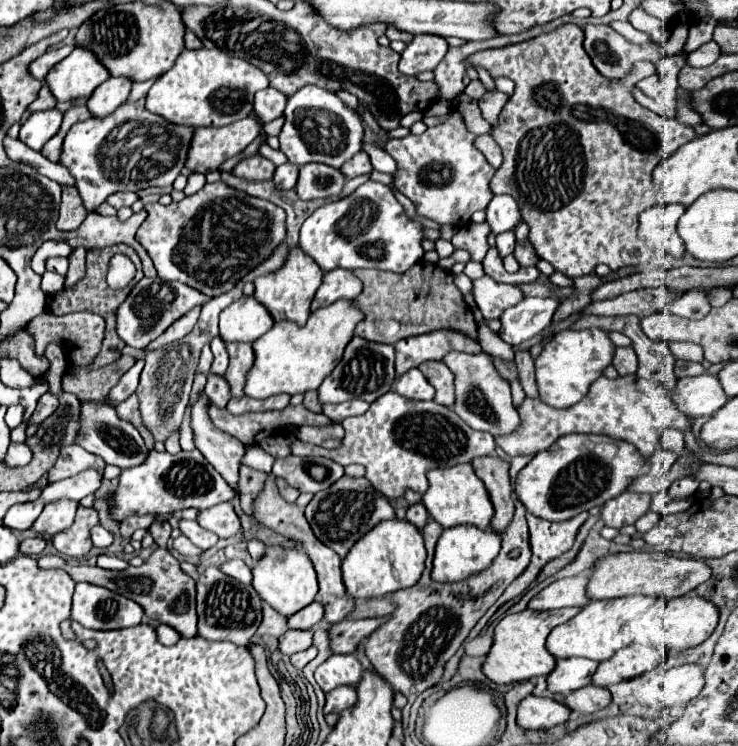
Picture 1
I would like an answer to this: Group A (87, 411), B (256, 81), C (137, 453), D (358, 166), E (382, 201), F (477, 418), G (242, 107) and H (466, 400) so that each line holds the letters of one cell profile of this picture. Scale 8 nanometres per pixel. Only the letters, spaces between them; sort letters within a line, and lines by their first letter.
A C
B G
D
E
F H

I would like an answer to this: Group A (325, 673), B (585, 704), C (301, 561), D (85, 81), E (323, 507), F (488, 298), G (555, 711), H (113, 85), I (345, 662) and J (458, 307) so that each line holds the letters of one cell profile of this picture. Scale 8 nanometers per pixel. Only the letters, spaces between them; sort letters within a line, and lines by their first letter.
A I
B
C
D
E
F
G
H
J

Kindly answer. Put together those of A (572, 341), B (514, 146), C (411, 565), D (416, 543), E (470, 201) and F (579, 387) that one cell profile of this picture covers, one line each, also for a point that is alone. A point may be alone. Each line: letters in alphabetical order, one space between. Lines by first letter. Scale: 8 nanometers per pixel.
A F
B
C D
E

